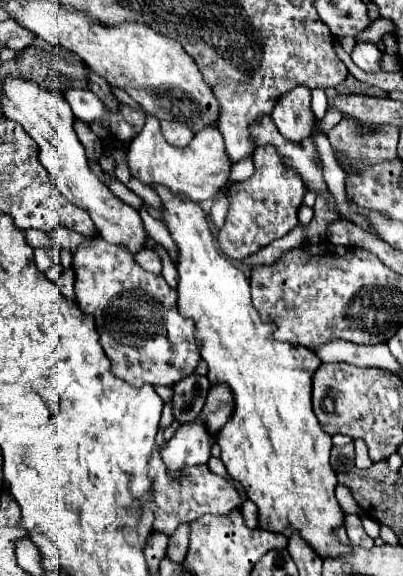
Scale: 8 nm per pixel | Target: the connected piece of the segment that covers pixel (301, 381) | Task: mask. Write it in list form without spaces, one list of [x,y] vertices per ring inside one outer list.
[[[154,185],[154,191],[162,199],[160,219],[168,227],[178,247],[176,269],[180,313],[194,319],[196,323],[202,359],[208,363],[210,385],[228,385],[234,395],[234,411],[228,423],[216,435],[222,451],[220,459],[226,471],[244,485],[248,499],[258,505],[258,527],[284,533],[286,537],[290,537],[294,531],[300,531],[300,535],[312,545],[314,551],[318,551],[320,557],[348,553],[348,547],[332,535],[332,531],[344,521],[344,515],[340,515],[340,505],[334,497],[334,487],[338,481],[330,465],[332,439],[320,427],[312,411],[312,371],[316,371],[320,359],[316,359],[316,355],[312,355],[312,351],[306,347],[274,339],[276,323],[262,321],[262,315],[252,305],[248,277],[216,247],[208,215],[202,211],[202,207],[190,199],[180,199],[164,185]]]

